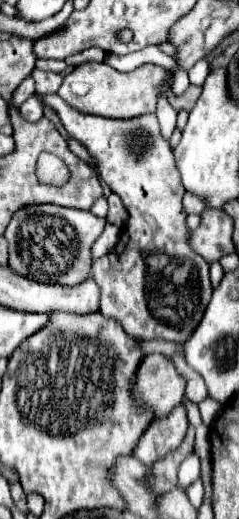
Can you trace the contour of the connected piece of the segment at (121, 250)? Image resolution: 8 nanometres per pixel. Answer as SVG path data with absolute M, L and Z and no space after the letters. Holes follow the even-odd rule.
M34 94L44 106L52 108L66 132L76 138L86 150L88 154L96 160L98 164L98 174L100 178L108 184L108 188L118 194L130 214L126 228L122 230L120 242L116 244L116 248L112 252L108 252L106 256L102 256L100 260L94 262L92 266L92 276L94 280L98 280L98 286L102 288L102 308L100 312L106 318L114 318L122 324L122 328L132 336L132 338L140 338L140 340L170 340L170 342L186 342L186 338L194 332L194 328L198 326L210 296L212 296L212 286L210 286L210 278L208 278L208 262L202 260L202 256L194 254L190 250L190 246L186 244L186 232L190 232L186 228L186 212L182 208L182 196L184 196L184 188L182 182L178 180L178 170L174 168L174 156L172 156L172 146L170 140L166 140L160 134L160 126L158 126L158 118L156 114L140 114L134 118L126 118L126 120L116 120L116 118L104 118L104 116L94 116L94 114L82 114L76 112L72 106L68 106L58 94ZM150 254L166 254L176 262L178 266L160 266L158 272L150 272L146 258Z

